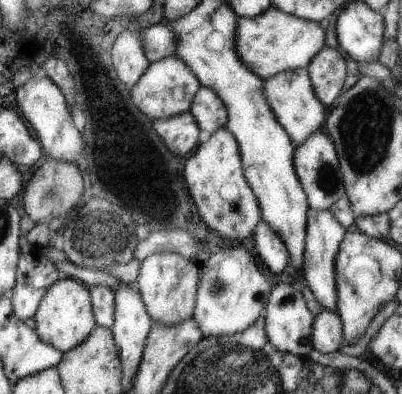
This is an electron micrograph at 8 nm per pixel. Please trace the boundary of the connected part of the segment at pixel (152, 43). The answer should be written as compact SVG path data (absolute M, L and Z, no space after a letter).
M163 21L157 24L150 24L141 30L140 33L141 44L149 63L174 55L174 33Z

